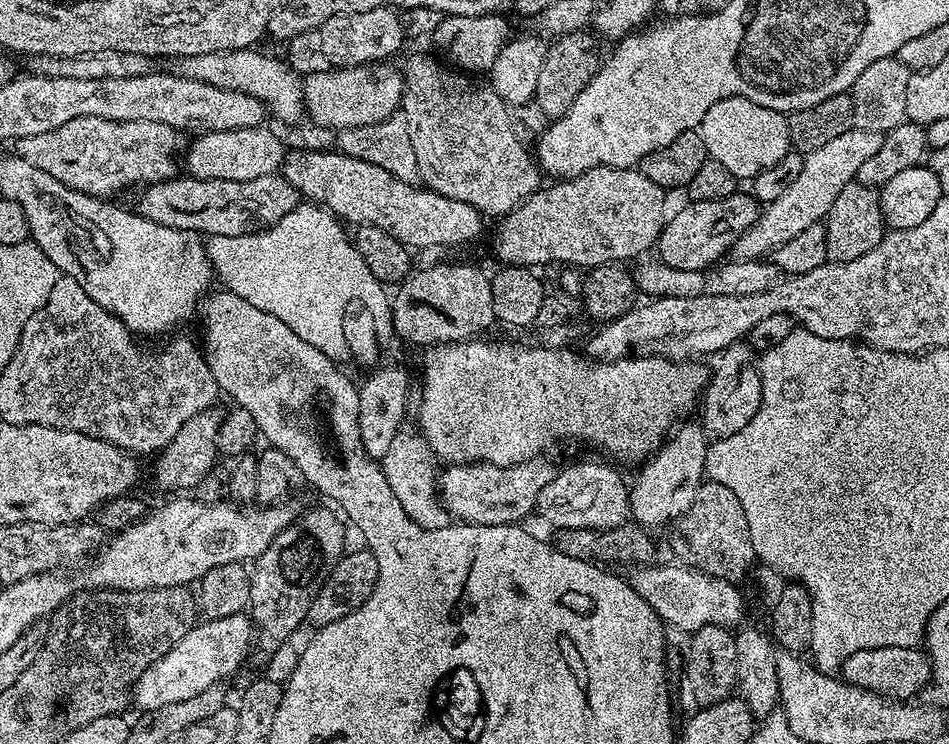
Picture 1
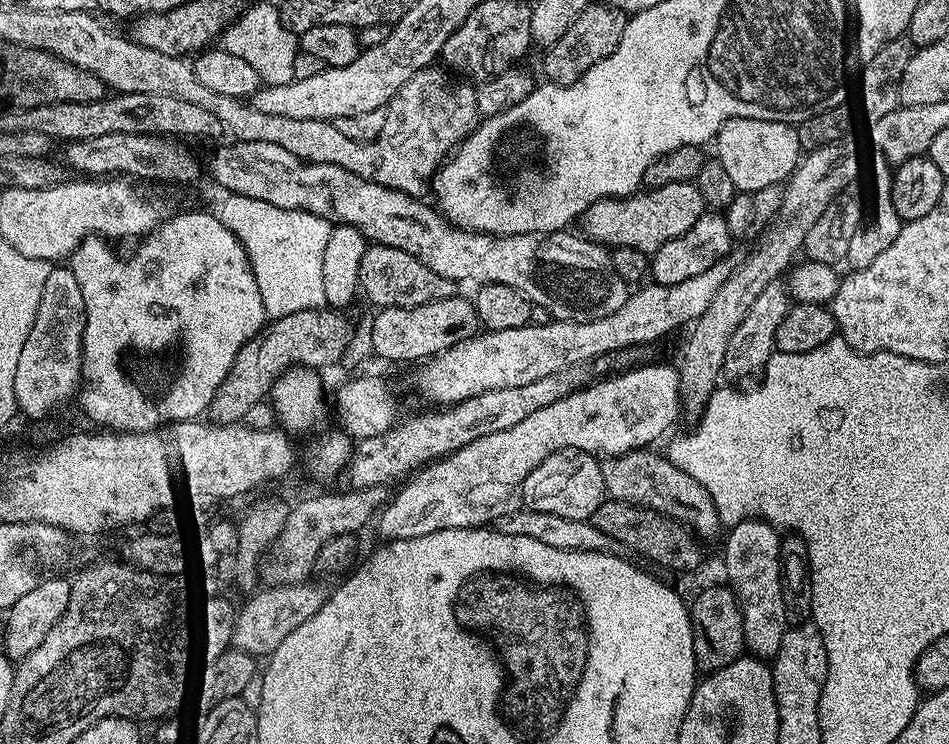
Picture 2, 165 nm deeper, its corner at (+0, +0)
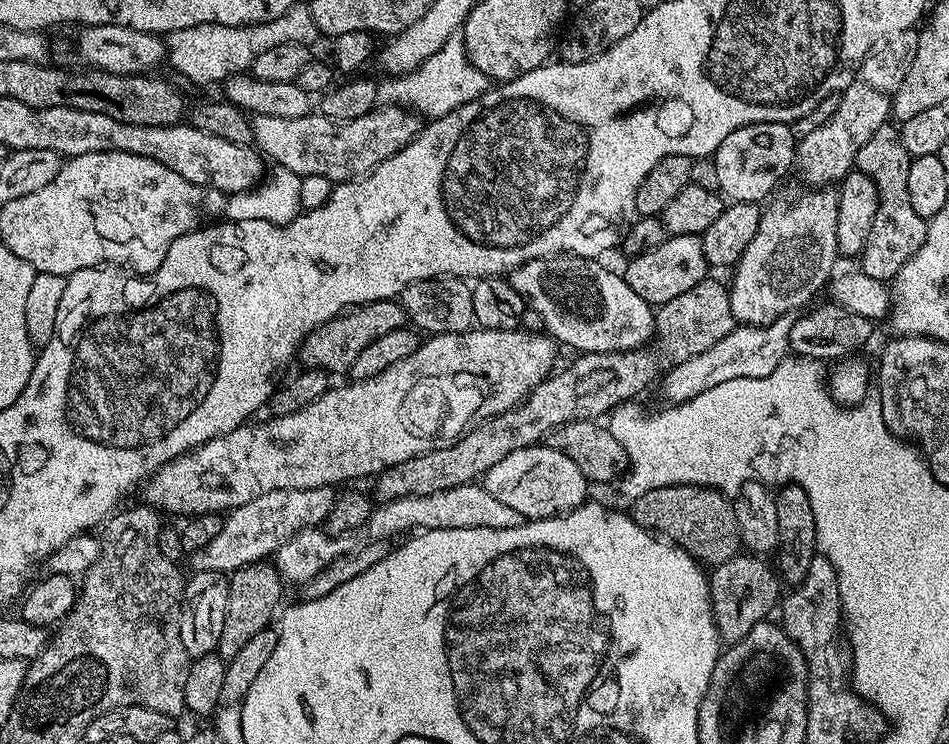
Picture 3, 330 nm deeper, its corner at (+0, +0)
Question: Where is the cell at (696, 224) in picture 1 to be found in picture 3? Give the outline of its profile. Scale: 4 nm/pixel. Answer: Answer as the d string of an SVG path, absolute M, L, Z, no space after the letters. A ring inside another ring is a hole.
M669 235L667 240L658 246L658 250L650 250L650 254L638 254L627 261L628 265L622 268L622 275L630 290L638 294L647 304L659 306L670 302L670 298L678 298L678 294L686 294L690 286L698 286L709 275L710 269L706 262L706 254L702 254L702 242L700 236L674 236Z

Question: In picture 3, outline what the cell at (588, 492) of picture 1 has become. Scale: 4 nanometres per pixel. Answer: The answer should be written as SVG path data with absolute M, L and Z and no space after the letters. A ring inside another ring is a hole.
M543 443L533 448L514 450L514 454L506 454L502 462L490 466L490 470L482 478L482 486L498 502L510 506L510 510L518 510L525 521L545 520L551 516L561 516L577 508L589 499L590 481L578 470L578 465L566 458L562 450L545 446Z

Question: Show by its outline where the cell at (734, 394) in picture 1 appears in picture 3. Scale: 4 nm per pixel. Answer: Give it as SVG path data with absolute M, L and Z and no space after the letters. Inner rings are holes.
M828 186L804 191L808 192L802 193L785 208L763 209L750 246L746 246L742 258L735 264L728 297L737 325L763 326L783 316L799 313L815 301L815 296L823 288L825 291L831 281L832 267L838 261L838 198Z

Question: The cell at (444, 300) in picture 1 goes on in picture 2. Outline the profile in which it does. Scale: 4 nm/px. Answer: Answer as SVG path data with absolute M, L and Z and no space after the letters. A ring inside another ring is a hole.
M457 294L450 298L442 298L434 302L426 302L422 306L413 308L382 308L375 313L376 321L372 324L372 348L384 360L416 360L423 361L430 356L436 356L446 351L463 340L471 340L477 335L481 322L476 313L476 305L471 299L468 300L463 294Z

